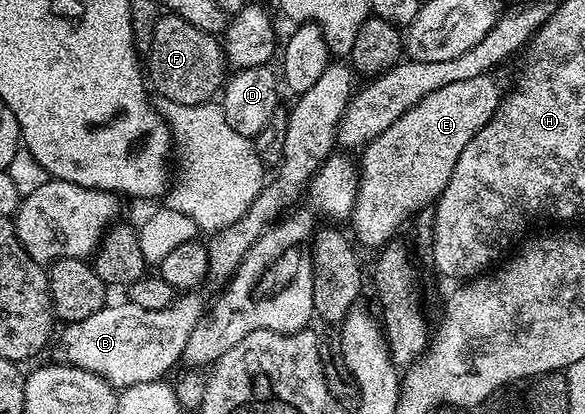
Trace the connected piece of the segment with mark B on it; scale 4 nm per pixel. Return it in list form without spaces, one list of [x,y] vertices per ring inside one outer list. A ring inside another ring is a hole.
[[[194,290],[187,291],[164,310],[144,310],[129,302],[111,303],[96,310],[92,318],[66,324],[62,332],[61,359],[96,373],[118,390],[140,382],[162,380],[165,372],[181,361],[188,334],[192,334],[196,322],[207,311],[207,301],[202,301],[198,294]]]

